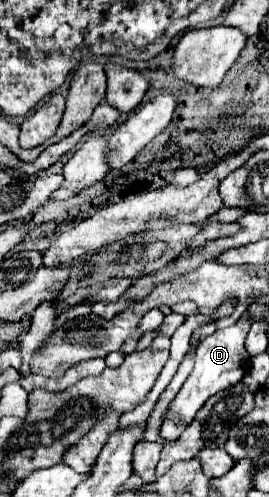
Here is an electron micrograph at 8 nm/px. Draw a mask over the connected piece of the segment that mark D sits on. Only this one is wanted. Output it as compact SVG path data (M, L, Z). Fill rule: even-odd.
M240 317L236 325L228 327L228 329L216 329L216 333L204 337L196 349L196 363L194 369L190 373L190 377L186 379L186 383L182 385L182 389L178 391L176 399L172 401L166 419L162 423L160 429L160 439L168 441L168 439L176 439L180 437L180 433L186 429L186 425L194 419L194 415L200 411L200 407L218 391L226 391L226 387L234 387L234 383L238 383L248 367L250 367L250 355L246 353L244 347L244 339L246 333L250 329L250 321L246 317Z

